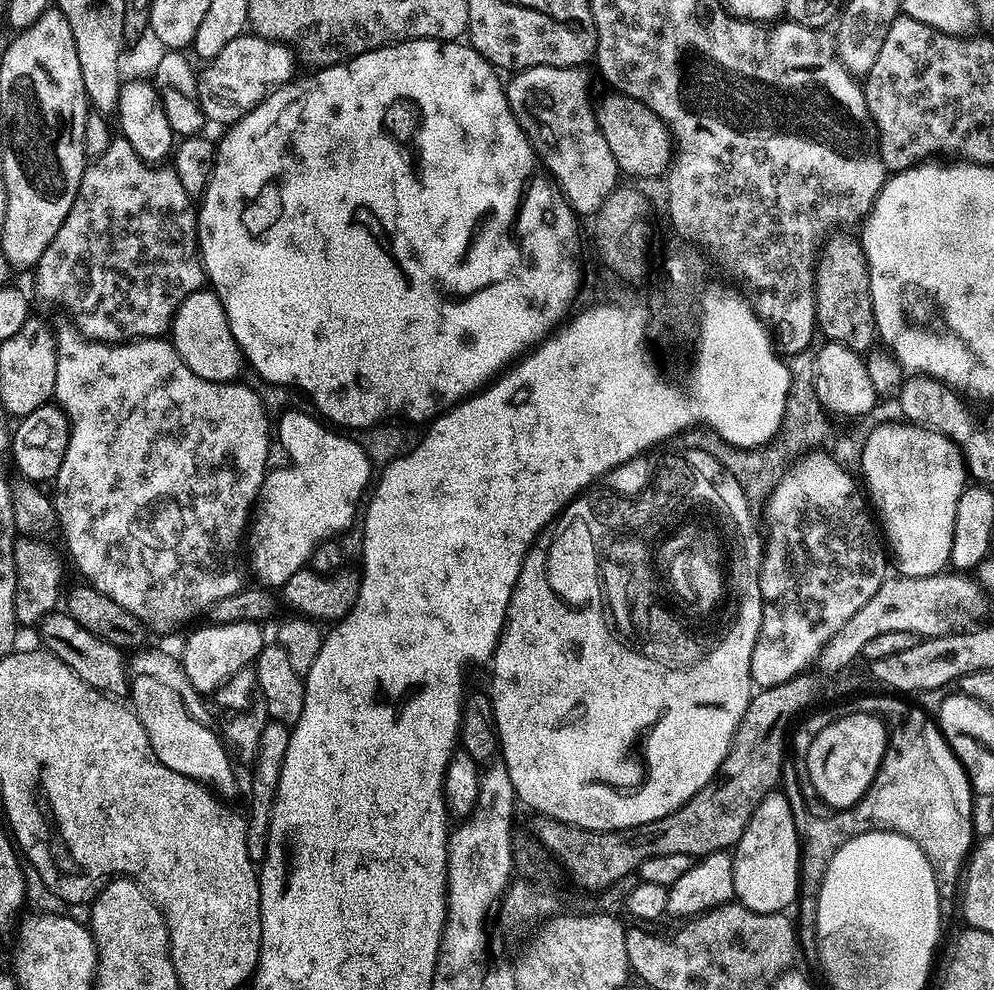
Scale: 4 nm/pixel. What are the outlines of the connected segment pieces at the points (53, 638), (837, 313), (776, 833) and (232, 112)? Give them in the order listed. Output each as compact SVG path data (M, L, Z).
M57 610L44 617L38 625L40 631L40 640L45 649L53 652L59 660L63 660L78 678L82 678L91 688L105 693L113 698L124 698L130 692L130 676L124 673L125 653L119 648L115 648L110 642L90 634L74 618L68 616L67 611Z
M834 236L823 245L814 264L816 327L831 343L844 344L864 354L875 345L878 333L873 318L868 263L857 237Z
M773 790L758 802L742 838L731 853L734 870L735 899L755 912L784 912L797 903L800 887L800 840L796 832L794 814L783 791Z
M255 34L234 38L222 51L199 69L194 81L194 95L202 106L205 117L216 124L231 126L241 120L254 106L264 101L265 96L293 79L294 54L287 45L273 44Z

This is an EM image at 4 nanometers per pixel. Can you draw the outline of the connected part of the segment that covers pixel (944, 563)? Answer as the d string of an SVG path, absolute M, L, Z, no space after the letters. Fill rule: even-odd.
M907 422L877 423L876 429L867 433L863 439L864 448L858 468L864 471L863 483L871 507L878 513L878 524L890 549L895 571L901 576L907 576L909 572L941 575L950 564L950 546L954 542L954 514L958 514L958 500L962 498L970 480L961 445L933 428Z

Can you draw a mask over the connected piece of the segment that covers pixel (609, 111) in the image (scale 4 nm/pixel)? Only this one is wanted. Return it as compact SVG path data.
M611 94L599 101L596 120L600 126L602 138L614 154L614 162L621 173L628 176L641 176L648 180L651 176L663 177L674 159L674 139L668 126L661 122L658 114L642 102L623 94Z

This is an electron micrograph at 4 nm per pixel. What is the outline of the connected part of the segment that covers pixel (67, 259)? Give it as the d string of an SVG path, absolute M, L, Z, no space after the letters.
M112 138L105 152L101 156L95 157L85 167L82 182L78 186L78 194L74 198L74 206L70 206L70 214L66 214L66 222L62 222L58 234L54 234L54 242L50 242L50 246L46 246L46 254L42 254L42 258L36 264L34 269L36 292L42 299L49 300L50 303L57 304L60 308L65 308L72 315L70 320L76 331L93 342L118 344L141 338L163 337L172 327L172 316L176 313L177 306L186 298L190 298L190 294L201 291L206 284L204 266L200 262L196 242L197 215L193 197L188 196L182 182L178 182L175 168L157 166L155 163L143 160L134 150L134 146L130 146L130 142L126 142L122 138Z

